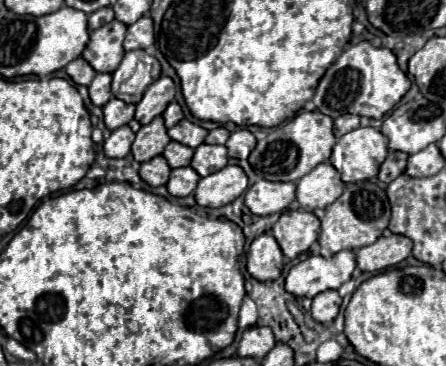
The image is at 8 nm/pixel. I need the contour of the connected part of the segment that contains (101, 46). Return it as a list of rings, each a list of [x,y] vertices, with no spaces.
[[[116,19],[102,25],[100,29],[90,31],[90,43],[86,45],[82,57],[98,73],[114,73],[124,57],[124,35],[126,25]]]

